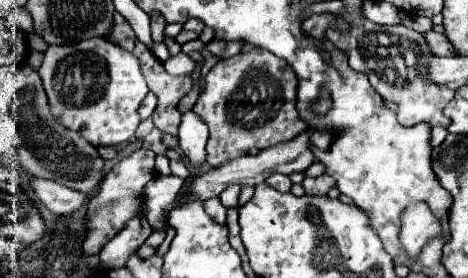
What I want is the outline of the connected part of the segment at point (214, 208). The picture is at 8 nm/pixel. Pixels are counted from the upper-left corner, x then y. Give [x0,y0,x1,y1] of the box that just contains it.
[203,197,225,225]

